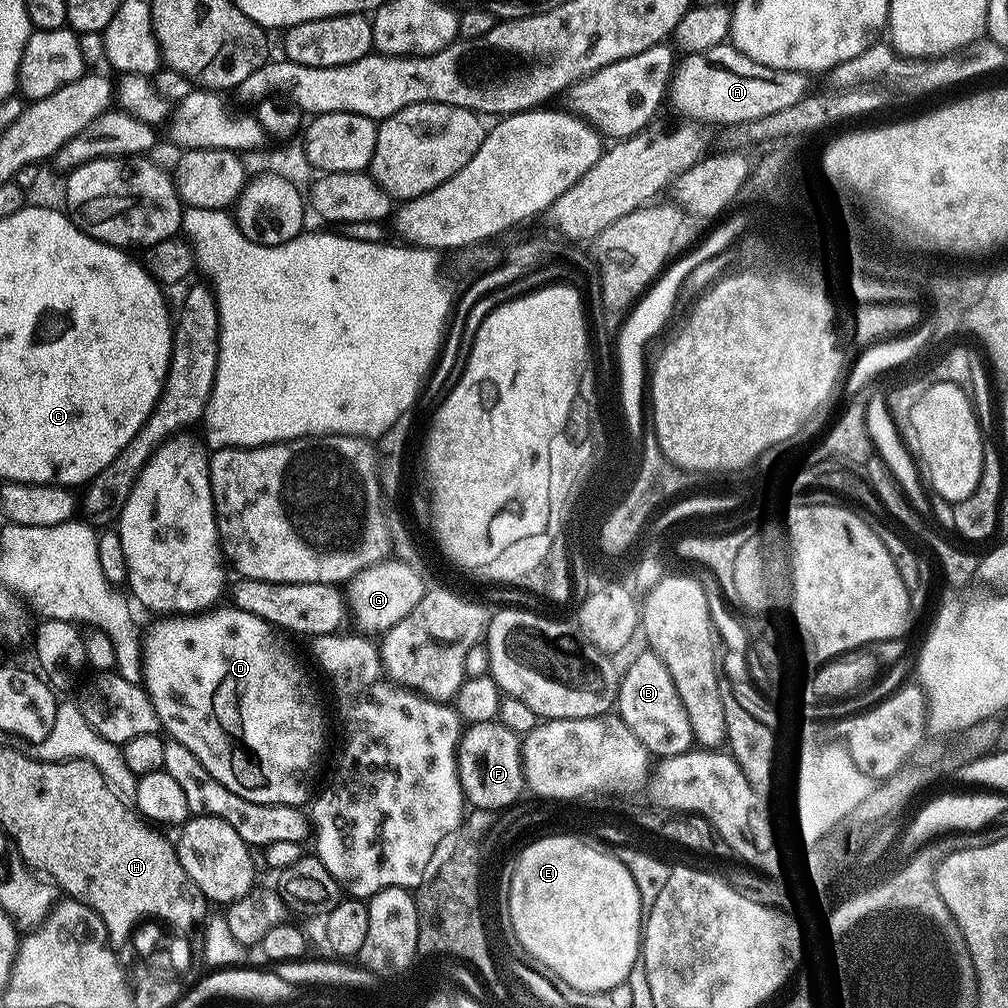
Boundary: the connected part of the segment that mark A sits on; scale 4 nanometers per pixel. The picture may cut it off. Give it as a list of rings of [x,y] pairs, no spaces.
[[[725,42],[708,49],[703,54],[688,54],[685,60],[675,65],[670,85],[670,104],[681,112],[681,117],[694,122],[714,122],[716,124],[740,124],[743,120],[755,122],[770,114],[778,114],[782,110],[790,110],[798,102],[805,100],[813,91],[813,77],[806,72],[794,70],[778,70],[762,66],[762,62],[754,62],[746,54],[737,50],[736,45]]]

